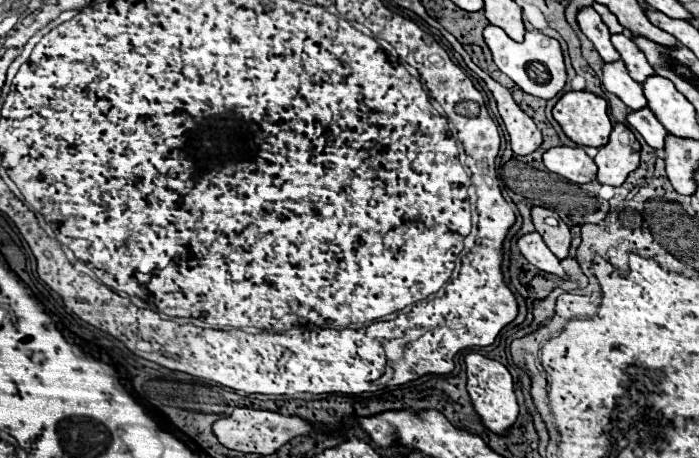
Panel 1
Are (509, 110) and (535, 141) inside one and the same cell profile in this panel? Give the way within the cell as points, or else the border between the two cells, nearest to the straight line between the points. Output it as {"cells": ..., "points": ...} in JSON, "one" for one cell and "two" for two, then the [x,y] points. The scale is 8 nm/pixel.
{"cells":"one","points":[[521,122],[530,141]]}

